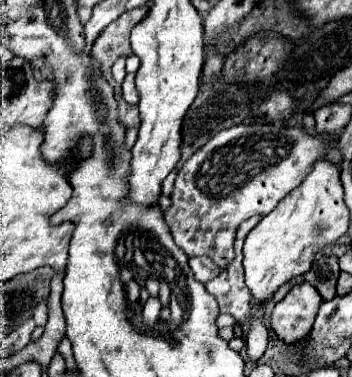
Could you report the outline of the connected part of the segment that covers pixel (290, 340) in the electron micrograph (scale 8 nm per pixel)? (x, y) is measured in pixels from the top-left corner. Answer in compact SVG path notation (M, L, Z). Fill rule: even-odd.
M308 282L294 286L272 310L272 330L284 344L296 344L312 330L316 312L322 304L320 294Z

